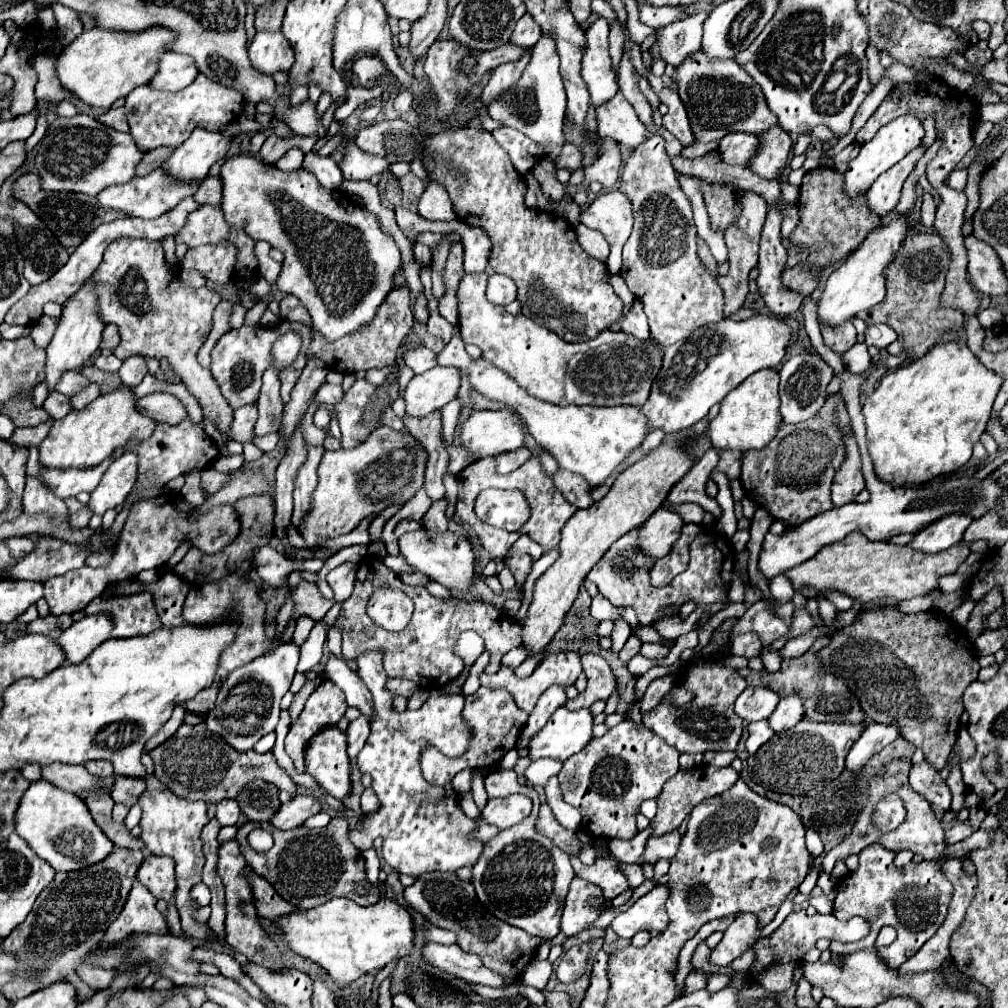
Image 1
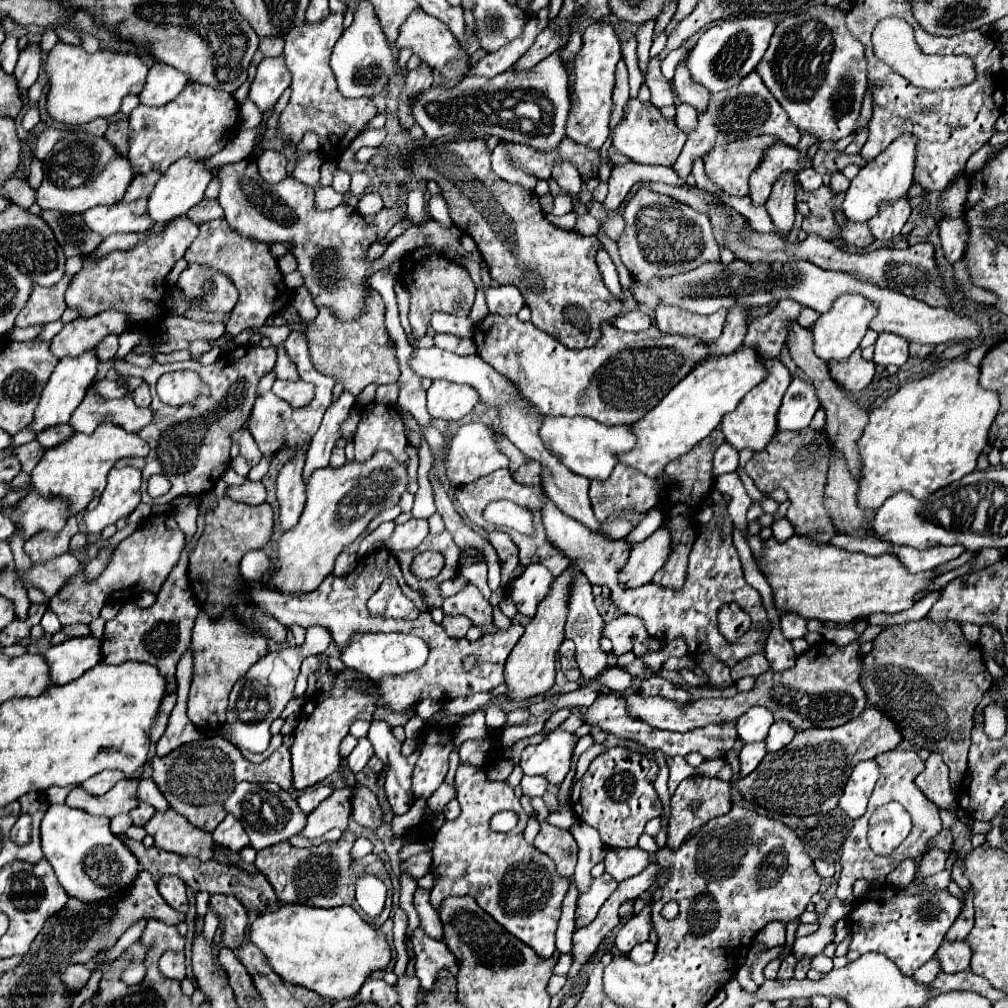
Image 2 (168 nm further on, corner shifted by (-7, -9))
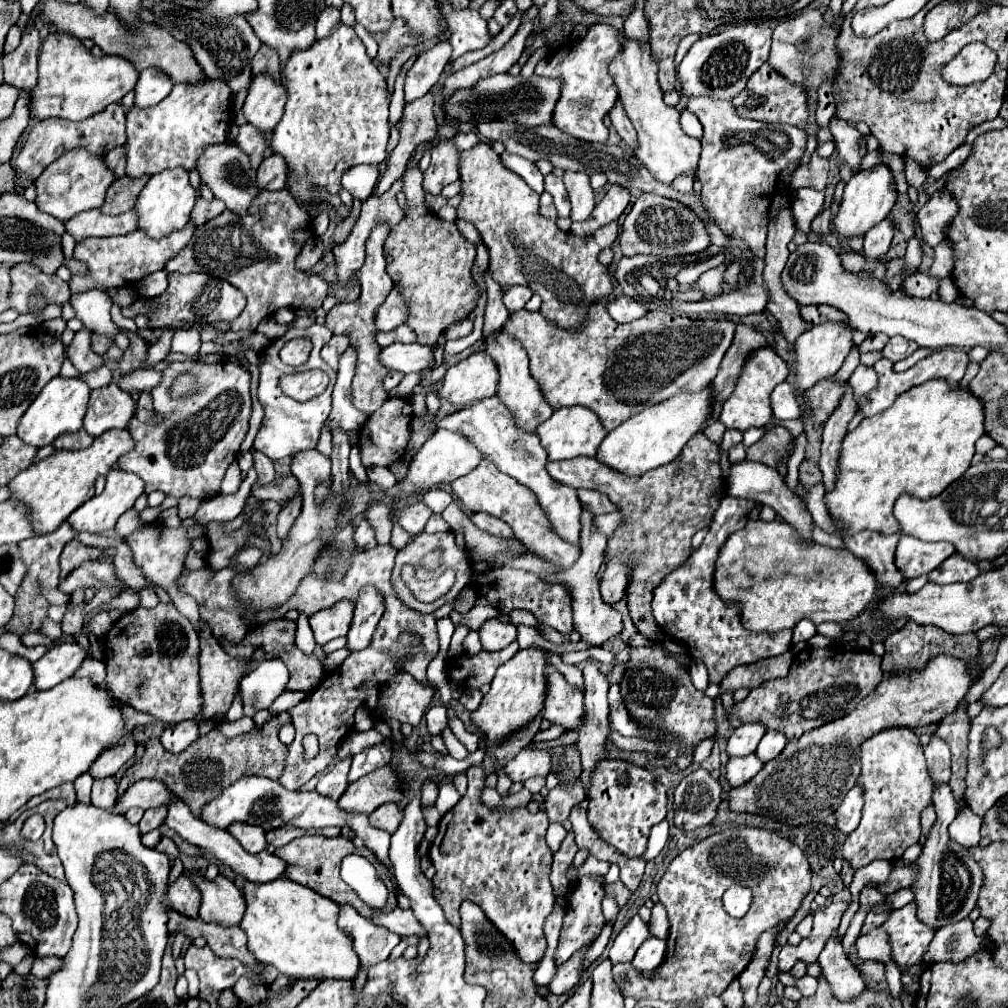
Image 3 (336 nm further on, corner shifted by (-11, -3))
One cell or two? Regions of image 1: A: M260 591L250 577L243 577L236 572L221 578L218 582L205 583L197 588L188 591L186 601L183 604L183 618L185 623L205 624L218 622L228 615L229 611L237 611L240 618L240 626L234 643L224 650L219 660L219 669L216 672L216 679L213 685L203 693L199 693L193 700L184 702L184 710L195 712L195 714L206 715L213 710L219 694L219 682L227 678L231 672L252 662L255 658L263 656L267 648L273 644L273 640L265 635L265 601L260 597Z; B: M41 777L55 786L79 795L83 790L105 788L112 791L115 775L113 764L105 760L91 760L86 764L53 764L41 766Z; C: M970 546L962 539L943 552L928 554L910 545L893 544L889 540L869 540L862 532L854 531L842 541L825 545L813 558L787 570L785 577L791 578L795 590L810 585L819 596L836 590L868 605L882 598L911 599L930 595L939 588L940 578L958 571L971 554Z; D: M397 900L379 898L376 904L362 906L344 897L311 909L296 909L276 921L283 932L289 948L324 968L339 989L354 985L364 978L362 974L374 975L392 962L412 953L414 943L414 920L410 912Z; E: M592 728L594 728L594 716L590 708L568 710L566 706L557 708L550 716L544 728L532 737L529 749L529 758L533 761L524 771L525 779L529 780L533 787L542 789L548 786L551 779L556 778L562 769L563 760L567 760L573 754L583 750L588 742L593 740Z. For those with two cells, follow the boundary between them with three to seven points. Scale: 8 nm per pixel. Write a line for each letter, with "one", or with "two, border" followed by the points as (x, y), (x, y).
A: one
B: two, border (83, 764), (93, 775), (102, 777), (113, 775)
C: one
D: one
E: two, border (533, 760), (546, 756), (562, 761)

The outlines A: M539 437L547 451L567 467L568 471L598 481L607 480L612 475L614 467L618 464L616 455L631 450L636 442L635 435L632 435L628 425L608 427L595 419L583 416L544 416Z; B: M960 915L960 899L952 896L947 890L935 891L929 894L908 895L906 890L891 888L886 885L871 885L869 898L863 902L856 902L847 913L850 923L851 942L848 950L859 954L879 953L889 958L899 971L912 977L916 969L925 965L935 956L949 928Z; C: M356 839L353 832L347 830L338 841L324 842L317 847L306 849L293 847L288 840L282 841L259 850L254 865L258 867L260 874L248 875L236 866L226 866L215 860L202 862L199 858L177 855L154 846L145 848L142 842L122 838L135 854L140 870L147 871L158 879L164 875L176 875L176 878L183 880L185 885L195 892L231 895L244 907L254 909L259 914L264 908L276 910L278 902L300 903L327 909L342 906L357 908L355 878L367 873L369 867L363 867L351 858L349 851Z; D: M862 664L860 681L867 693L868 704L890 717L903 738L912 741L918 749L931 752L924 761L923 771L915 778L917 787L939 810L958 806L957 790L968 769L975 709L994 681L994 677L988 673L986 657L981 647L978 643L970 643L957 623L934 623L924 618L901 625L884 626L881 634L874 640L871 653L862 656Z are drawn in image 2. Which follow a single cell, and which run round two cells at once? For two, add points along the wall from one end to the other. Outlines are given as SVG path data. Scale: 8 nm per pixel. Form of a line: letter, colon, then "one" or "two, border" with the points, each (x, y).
A: one
B: one
C: two, border (260, 874), (272, 886), (278, 901)
D: two, border (931, 752), (938, 751), (940, 753), (949, 772), (950, 784), (956, 791)

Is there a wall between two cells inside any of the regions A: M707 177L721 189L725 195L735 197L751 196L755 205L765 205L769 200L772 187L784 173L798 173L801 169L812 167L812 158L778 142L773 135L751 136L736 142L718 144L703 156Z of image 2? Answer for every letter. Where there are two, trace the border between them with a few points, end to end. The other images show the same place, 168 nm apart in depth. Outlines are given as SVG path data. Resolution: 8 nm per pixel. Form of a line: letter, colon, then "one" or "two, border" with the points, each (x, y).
A: two, border (778, 142), (765, 152), (759, 165), (750, 175), (750, 194)

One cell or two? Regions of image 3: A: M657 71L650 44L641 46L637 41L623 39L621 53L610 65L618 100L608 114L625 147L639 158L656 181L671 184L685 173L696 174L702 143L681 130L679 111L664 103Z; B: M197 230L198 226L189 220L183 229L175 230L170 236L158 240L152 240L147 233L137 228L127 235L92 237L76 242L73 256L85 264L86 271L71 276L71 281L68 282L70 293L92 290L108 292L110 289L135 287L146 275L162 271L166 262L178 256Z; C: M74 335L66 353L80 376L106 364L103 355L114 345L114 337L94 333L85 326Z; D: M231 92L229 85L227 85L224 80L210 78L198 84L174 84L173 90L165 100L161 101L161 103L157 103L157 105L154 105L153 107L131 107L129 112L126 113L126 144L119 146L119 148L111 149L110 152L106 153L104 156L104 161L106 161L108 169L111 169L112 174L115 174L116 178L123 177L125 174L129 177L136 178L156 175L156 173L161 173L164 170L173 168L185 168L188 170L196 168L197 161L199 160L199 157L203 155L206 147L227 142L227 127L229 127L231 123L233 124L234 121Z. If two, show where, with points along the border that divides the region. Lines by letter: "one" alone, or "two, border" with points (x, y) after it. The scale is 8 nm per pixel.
A: two, border (618, 100), (621, 101), (626, 116), (635, 132), (636, 145), (631, 151)
B: one
C: two, border (94, 333), (91, 336), (91, 347), (102, 356)
D: two, border (126, 144), (126, 159), (126, 173)

